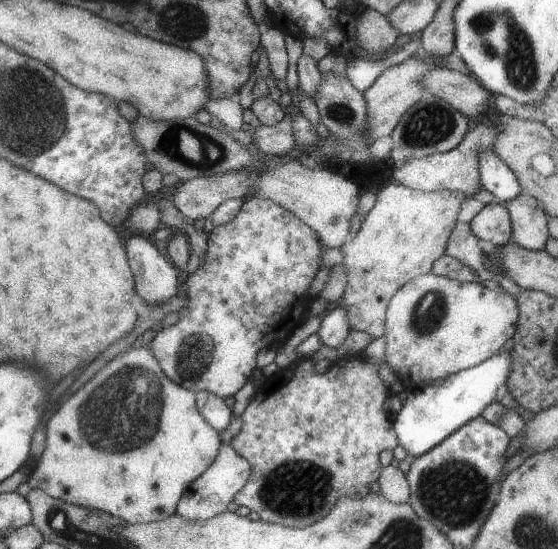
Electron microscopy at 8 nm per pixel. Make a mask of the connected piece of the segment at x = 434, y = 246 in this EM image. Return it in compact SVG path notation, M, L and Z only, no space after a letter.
M389 184L377 193L356 236L350 236L350 240L338 247L342 252L339 264L346 270L346 288L340 304L346 310L350 330L374 337L385 334L385 310L390 299L409 280L428 273L434 260L445 254L462 204L476 193L424 192L401 184Z

